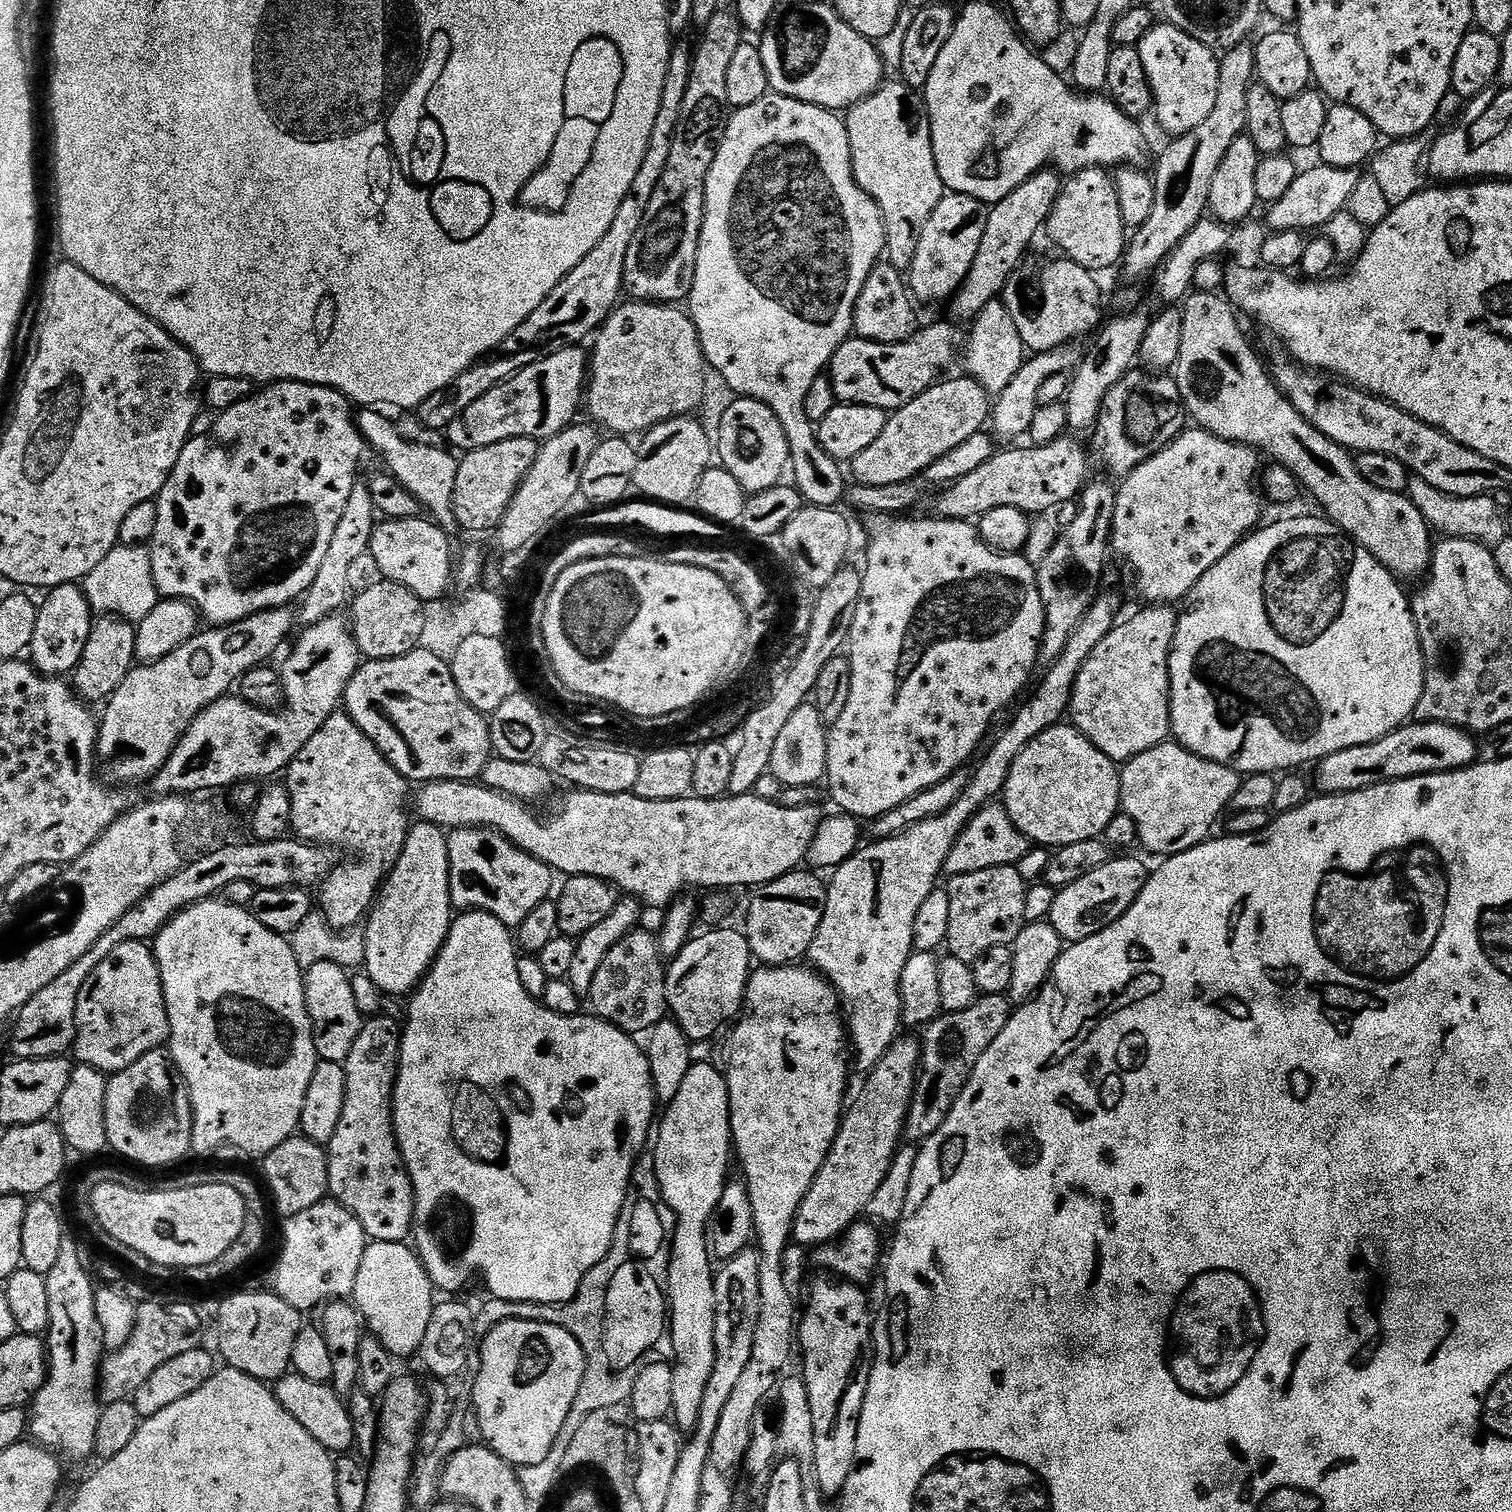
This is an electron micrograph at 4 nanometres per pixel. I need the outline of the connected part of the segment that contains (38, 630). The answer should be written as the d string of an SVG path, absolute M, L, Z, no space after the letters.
M79 583L63 584L45 596L48 597L39 601L36 610L38 622L34 625L30 663L43 676L64 678L75 672L80 664L82 650L86 650L86 638L90 638L94 613Z

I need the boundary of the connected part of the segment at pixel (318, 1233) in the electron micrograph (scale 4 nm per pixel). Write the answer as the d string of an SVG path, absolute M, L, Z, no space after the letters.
M325 1198L318 1206L310 1206L310 1210L302 1210L302 1214L287 1217L283 1223L284 1245L272 1272L271 1291L302 1314L329 1302L347 1301L358 1282L358 1269L370 1243L362 1230L362 1222L358 1222L346 1206Z

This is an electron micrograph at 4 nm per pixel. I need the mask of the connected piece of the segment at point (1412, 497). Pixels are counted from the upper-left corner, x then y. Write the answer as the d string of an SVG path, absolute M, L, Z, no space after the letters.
M1412 476L1408 481L1406 493L1408 500L1418 506L1418 514L1428 523L1433 533L1449 540L1472 540L1483 548L1494 550L1506 539L1504 520L1500 517L1500 508L1496 505L1497 497L1475 496L1474 498L1458 498L1442 494L1442 490L1434 490L1430 482L1422 482L1422 478Z

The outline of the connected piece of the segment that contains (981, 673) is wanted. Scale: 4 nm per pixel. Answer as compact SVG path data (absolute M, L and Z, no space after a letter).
M912 518L885 519L881 523L884 525L872 532L872 541L868 544L868 561L862 567L860 578L862 590L858 598L858 610L854 614L854 626L850 626L846 645L852 662L850 698L846 701L846 710L842 710L842 718L830 725L828 734L828 792L843 815L860 822L871 822L879 816L890 814L918 794L938 786L938 782L961 771L965 767L963 764L976 751L981 751L980 743L987 738L996 715L1003 708L1011 709L1025 695L1024 687L1033 683L1032 671L1040 660L1040 643L1044 637L1044 607L1042 594L1038 594L1036 568L1023 554L1005 554L987 548L980 539L977 525L966 520L908 519Z

